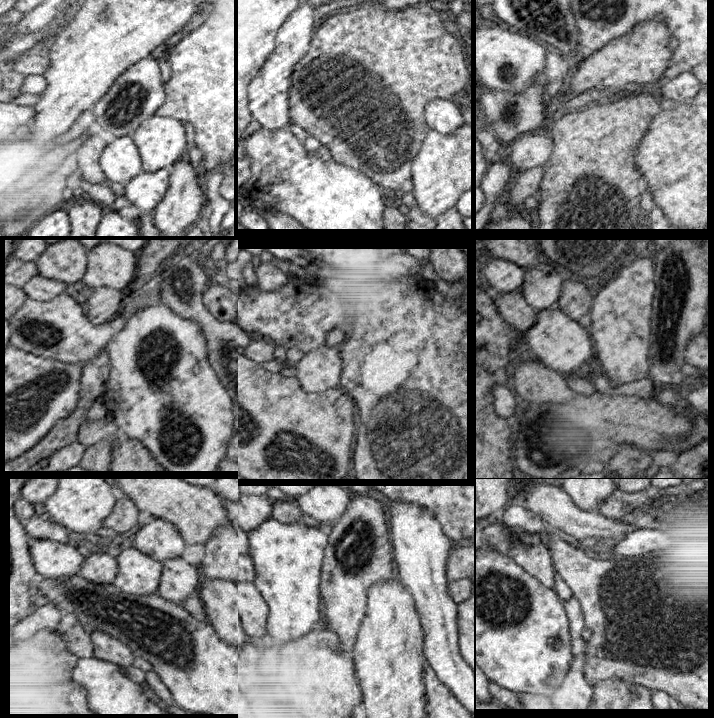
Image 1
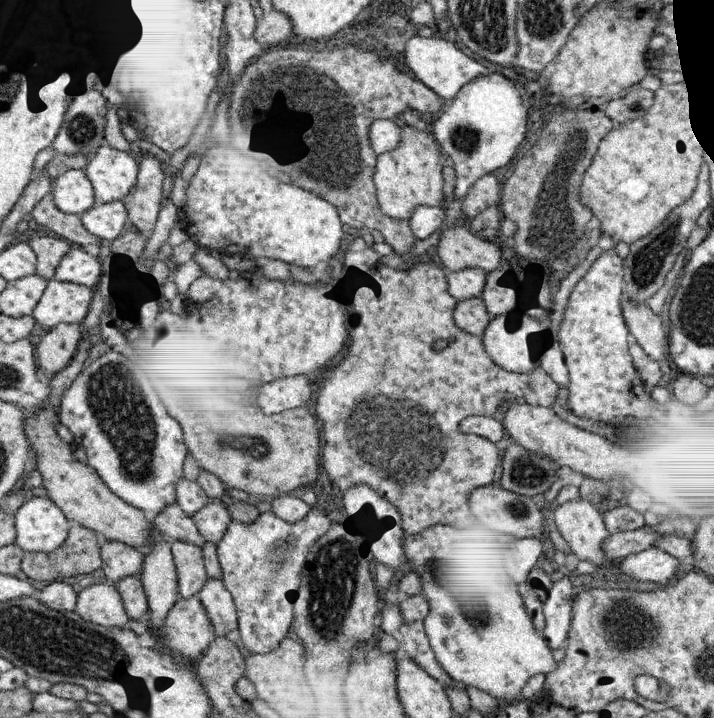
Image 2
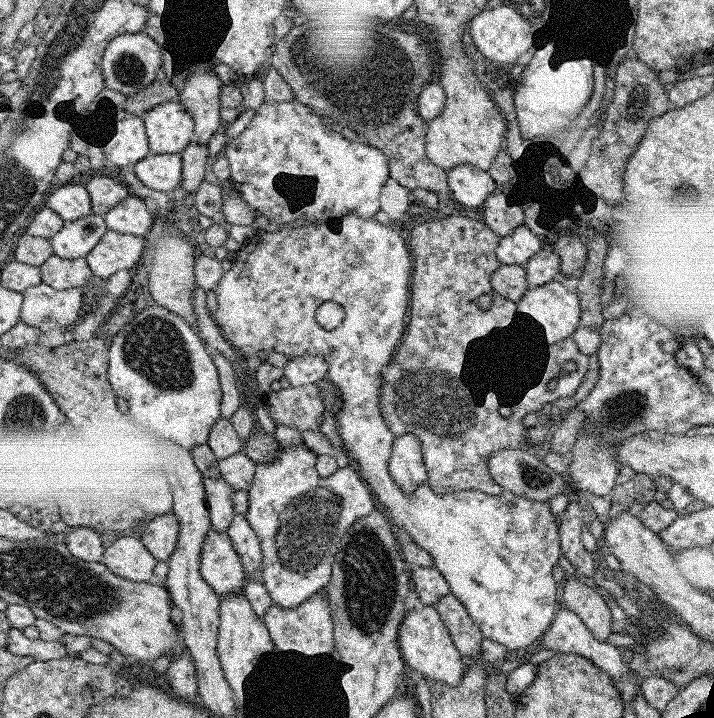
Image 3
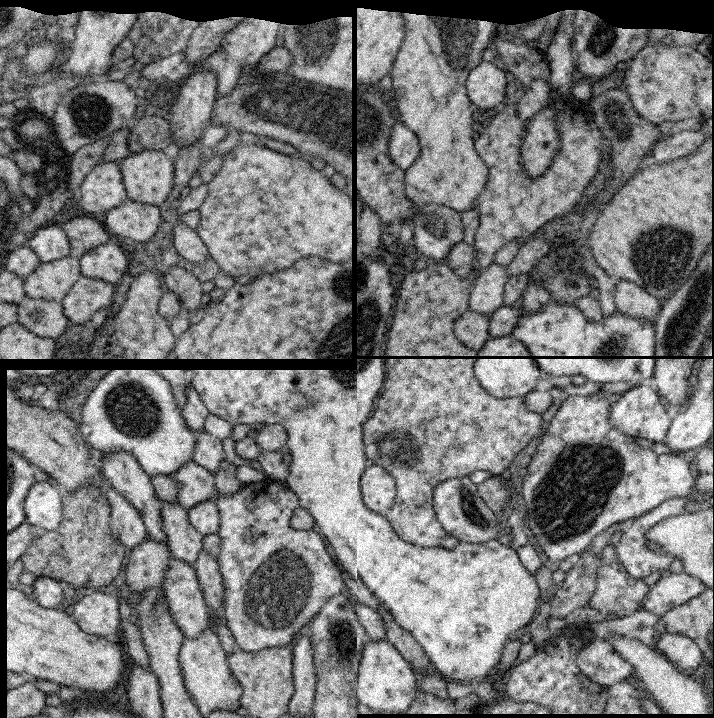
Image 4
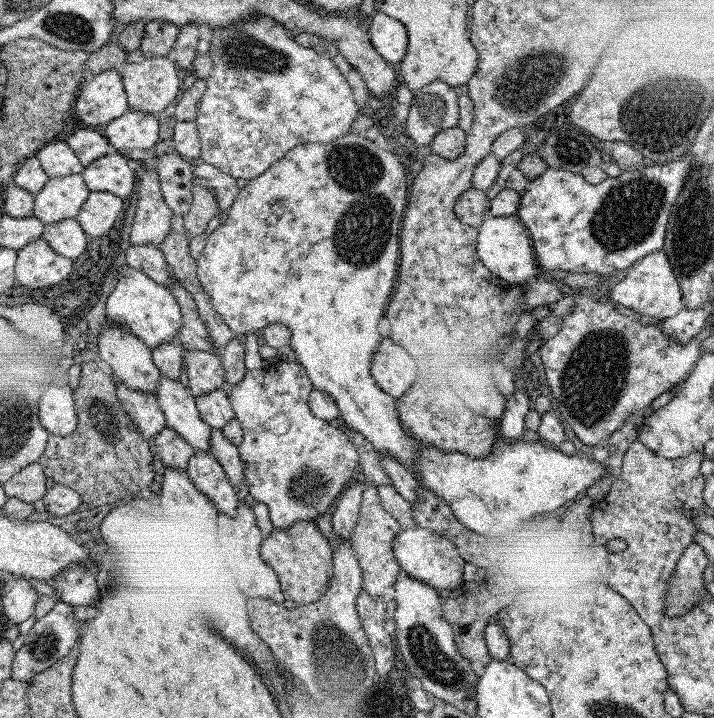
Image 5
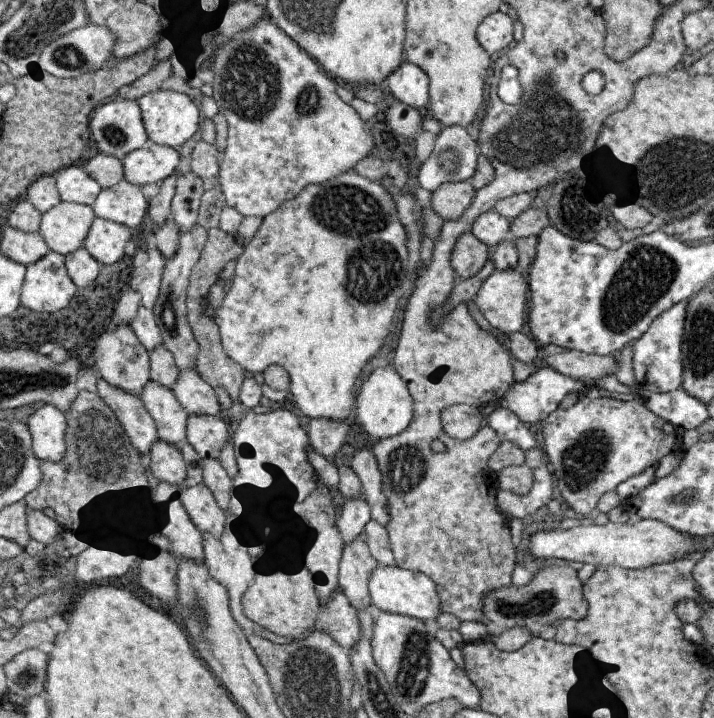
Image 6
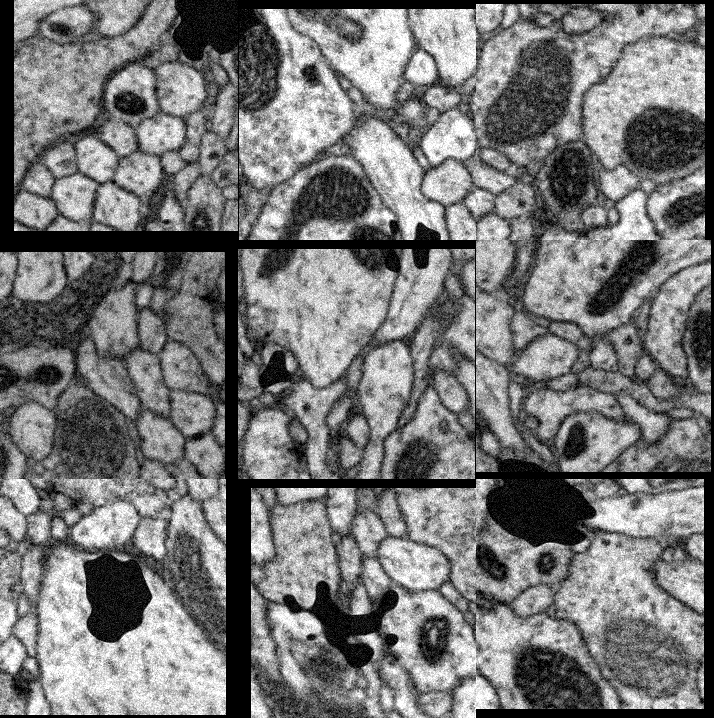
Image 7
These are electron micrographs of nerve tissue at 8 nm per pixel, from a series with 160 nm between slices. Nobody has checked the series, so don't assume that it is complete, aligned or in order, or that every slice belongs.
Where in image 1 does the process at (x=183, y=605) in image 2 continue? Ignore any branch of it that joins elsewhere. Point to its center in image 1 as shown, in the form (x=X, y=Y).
(x=225, y=608)

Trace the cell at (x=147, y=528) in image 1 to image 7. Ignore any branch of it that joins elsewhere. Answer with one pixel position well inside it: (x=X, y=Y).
(x=107, y=378)

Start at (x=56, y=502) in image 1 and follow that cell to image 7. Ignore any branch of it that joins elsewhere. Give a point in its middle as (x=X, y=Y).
(x=32, y=429)

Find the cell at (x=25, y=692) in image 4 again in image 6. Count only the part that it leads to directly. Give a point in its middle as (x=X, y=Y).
(x=25, y=673)

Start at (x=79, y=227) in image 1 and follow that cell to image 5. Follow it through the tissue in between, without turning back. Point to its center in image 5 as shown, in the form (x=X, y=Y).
(x=89, y=145)

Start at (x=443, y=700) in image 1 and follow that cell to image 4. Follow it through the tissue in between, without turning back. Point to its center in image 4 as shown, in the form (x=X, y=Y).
(x=384, y=683)

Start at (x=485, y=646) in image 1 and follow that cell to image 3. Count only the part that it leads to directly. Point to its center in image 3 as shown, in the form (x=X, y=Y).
(x=497, y=553)

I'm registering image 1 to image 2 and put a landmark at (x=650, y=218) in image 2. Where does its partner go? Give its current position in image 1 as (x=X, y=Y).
(x=684, y=201)

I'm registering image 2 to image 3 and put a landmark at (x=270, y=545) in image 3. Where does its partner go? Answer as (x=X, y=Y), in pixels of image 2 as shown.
(x=238, y=583)

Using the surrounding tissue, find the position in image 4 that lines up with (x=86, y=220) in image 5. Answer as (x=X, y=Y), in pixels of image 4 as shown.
(x=71, y=301)

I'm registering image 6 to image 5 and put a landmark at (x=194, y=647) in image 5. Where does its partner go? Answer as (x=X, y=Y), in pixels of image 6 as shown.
(x=179, y=686)

